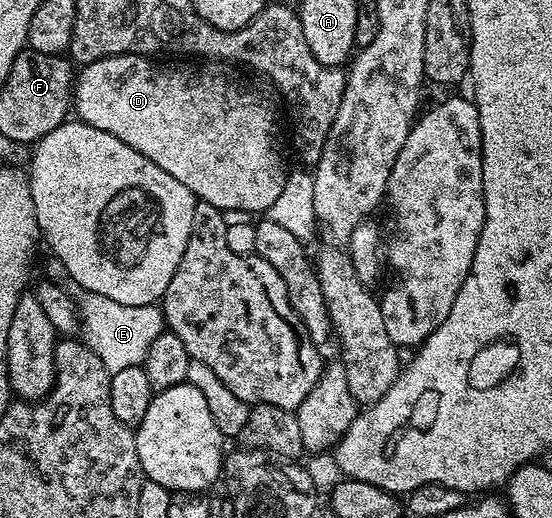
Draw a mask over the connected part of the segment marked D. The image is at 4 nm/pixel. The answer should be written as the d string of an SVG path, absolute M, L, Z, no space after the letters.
M118 54L117 56L107 56L98 62L90 62L79 69L78 75L74 80L74 112L85 124L94 126L98 130L106 130L106 134L114 134L126 146L138 150L154 166L162 166L166 174L174 174L186 190L190 190L196 196L197 200L205 200L221 210L227 210L229 213L240 212L236 214L248 214L244 212L260 212L256 214L267 213L270 206L278 199L278 194L282 194L282 186L286 182L288 172L284 168L284 156L276 152L280 148L280 116L276 113L277 101L274 99L271 91L263 92L256 84L247 84L240 76L235 76L223 63L220 62L192 62L188 72L163 72L160 68L155 68L153 61L146 56L138 54Z

